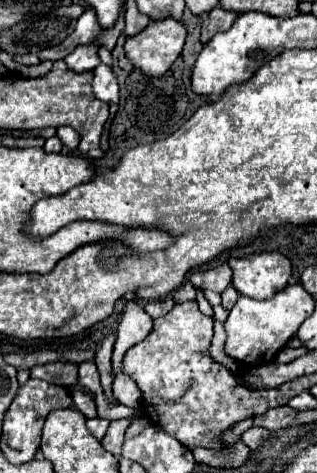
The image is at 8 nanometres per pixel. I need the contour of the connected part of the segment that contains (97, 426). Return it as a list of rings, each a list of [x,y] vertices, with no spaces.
[[[90,418],[90,420],[86,420],[86,426],[96,436],[96,440],[102,440],[106,430],[108,430],[108,426],[110,426],[110,422],[104,420],[104,418]]]

